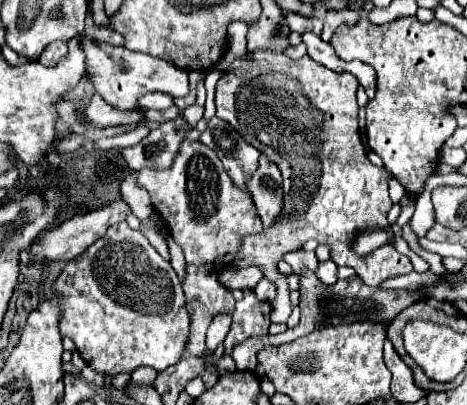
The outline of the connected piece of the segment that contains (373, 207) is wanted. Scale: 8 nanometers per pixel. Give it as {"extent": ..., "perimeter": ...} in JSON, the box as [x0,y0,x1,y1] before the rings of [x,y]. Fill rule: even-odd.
{"extent":[217,51,413,323],"perimeter":[[[255,51],[253,63],[249,63],[249,55],[245,61],[235,61],[233,71],[225,73],[217,83],[217,117],[233,125],[245,141],[255,141],[255,147],[259,147],[283,173],[285,205],[281,219],[259,235],[247,235],[233,261],[237,267],[261,267],[265,279],[277,285],[277,297],[271,301],[273,323],[285,323],[291,315],[289,285],[279,277],[277,261],[283,253],[297,251],[309,239],[331,245],[331,261],[353,267],[369,287],[379,287],[389,277],[413,271],[409,257],[397,253],[391,243],[375,249],[369,259],[351,251],[355,231],[369,227],[387,229],[387,211],[393,207],[387,191],[391,175],[385,167],[375,167],[367,159],[361,143],[357,125],[357,87],[359,81],[351,73],[339,75],[311,57],[295,61],[287,55],[265,51]],[[301,97],[325,115],[319,129],[317,123],[307,117],[311,111],[301,113]]]}

